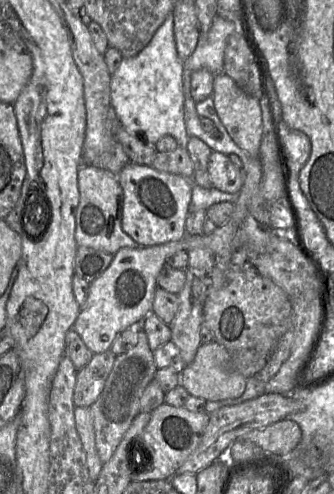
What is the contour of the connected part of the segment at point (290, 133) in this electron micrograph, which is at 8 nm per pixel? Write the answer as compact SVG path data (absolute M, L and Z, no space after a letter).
M283 120L279 122L277 130L284 147L289 177L299 177L311 154L310 138L299 130L289 128Z

